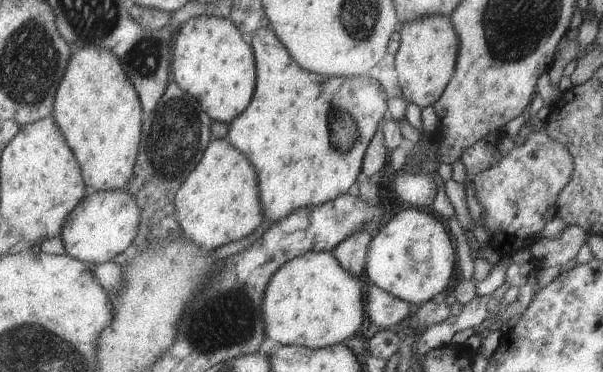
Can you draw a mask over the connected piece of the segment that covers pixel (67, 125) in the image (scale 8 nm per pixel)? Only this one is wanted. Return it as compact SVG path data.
M87 45L72 53L56 92L51 116L75 153L90 191L125 188L138 157L142 113L135 86L112 50Z

